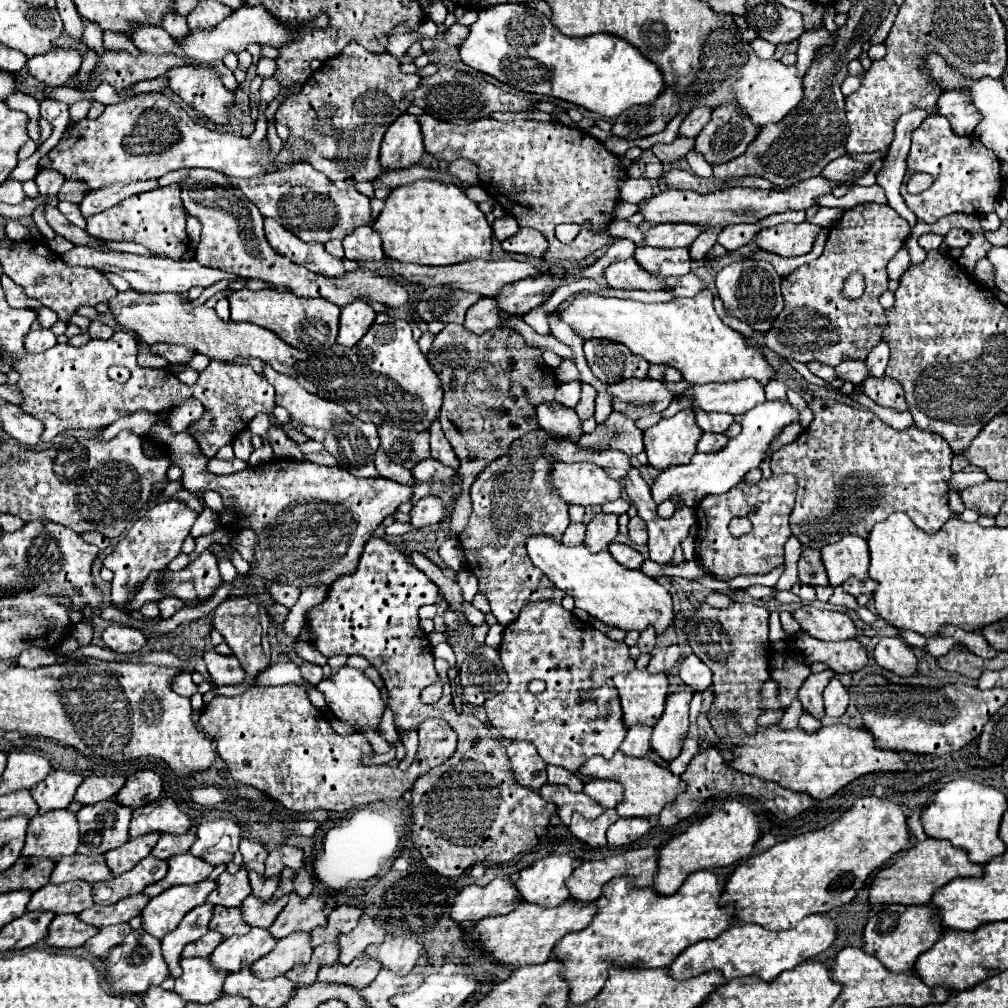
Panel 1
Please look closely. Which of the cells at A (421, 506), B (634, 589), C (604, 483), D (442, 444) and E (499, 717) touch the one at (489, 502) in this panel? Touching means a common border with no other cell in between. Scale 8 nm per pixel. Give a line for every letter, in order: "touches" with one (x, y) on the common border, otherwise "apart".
A: apart
B: touches (539, 567)
C: touches (553, 488)
D: apart
E: touches (528, 604)

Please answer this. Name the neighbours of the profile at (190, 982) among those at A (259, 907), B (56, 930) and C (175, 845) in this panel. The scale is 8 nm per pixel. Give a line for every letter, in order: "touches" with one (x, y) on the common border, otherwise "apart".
A: apart
B: apart
C: apart

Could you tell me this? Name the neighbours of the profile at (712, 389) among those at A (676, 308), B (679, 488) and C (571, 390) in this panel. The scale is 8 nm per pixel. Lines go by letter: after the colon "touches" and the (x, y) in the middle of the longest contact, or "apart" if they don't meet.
A: touches (732, 381)
B: touches (754, 407)
C: apart

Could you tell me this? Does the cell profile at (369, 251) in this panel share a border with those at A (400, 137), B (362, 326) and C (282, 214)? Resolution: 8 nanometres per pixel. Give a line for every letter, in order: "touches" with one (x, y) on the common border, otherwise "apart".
A: apart
B: apart
C: touches (354, 229)

